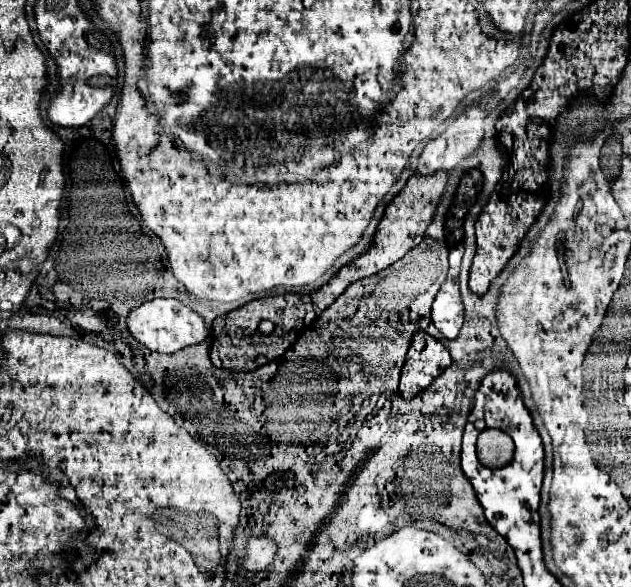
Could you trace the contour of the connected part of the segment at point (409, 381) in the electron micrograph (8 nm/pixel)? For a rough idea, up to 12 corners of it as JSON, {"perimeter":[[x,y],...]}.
{"perimeter":[[416,331],[400,375],[412,399],[452,363],[448,349]]}

